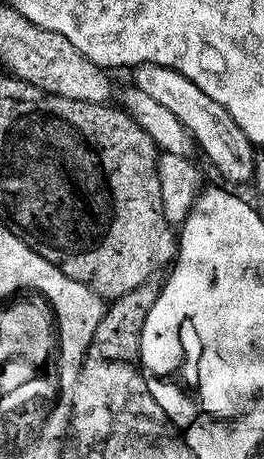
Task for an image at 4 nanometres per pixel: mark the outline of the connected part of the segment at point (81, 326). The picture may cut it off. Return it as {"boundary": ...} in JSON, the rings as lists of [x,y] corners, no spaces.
{"boundary":[[[42,255],[37,259],[25,259],[25,277],[20,279],[19,285],[31,285],[33,287],[41,287],[49,295],[49,299],[57,302],[57,312],[61,315],[61,327],[59,330],[63,332],[63,353],[60,354],[60,376],[64,376],[65,395],[67,396],[64,403],[61,403],[60,420],[69,421],[73,418],[73,394],[75,393],[75,385],[77,378],[81,372],[81,366],[85,360],[87,353],[87,345],[91,345],[91,337],[95,337],[95,329],[99,329],[99,321],[103,321],[105,316],[106,300],[94,293],[87,285],[83,285],[79,281],[75,281],[71,277],[64,275],[54,263],[47,261]]]}

